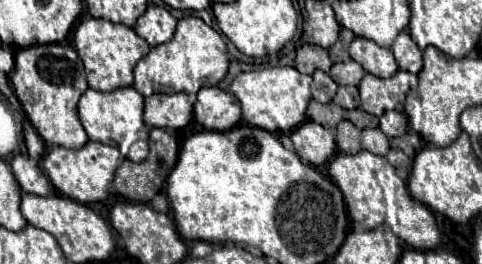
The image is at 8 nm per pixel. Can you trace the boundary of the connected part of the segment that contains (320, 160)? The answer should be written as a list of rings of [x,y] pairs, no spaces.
[[[304,121],[296,127],[290,135],[296,155],[310,165],[322,167],[326,165],[336,153],[336,137],[332,131],[324,129],[314,121]]]

